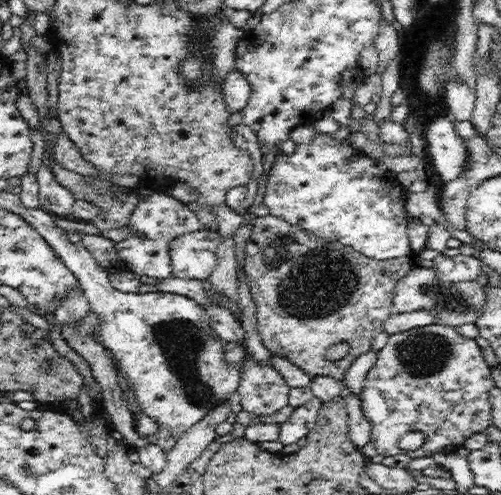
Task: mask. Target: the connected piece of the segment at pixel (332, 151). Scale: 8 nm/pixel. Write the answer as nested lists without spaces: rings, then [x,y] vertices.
[[[318,136],[309,144],[297,144],[293,155],[280,157],[270,171],[264,203],[270,213],[283,217],[309,234],[347,245],[368,258],[391,260],[414,255],[407,235],[410,215],[404,209],[404,191],[398,188],[386,171],[374,165],[372,159],[335,138]]]

